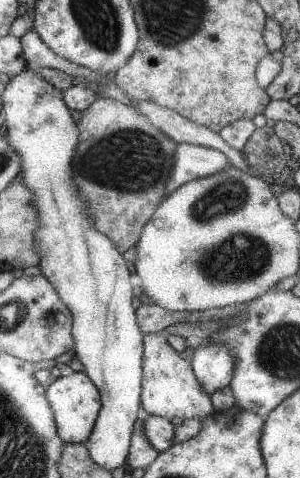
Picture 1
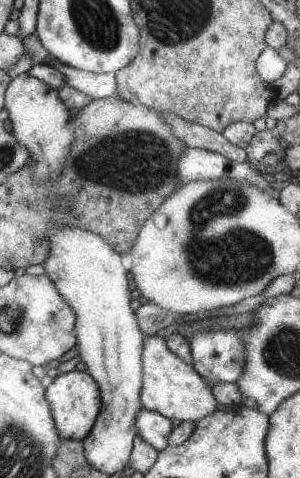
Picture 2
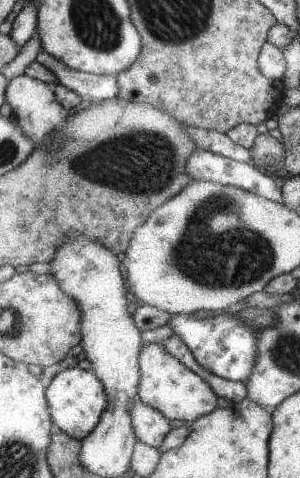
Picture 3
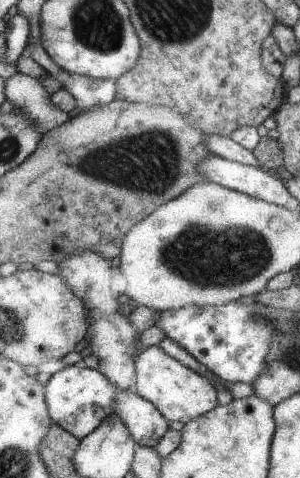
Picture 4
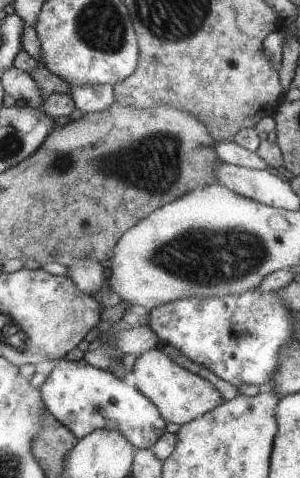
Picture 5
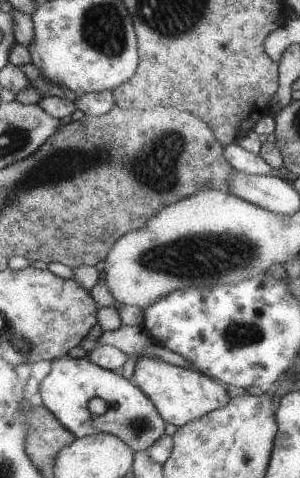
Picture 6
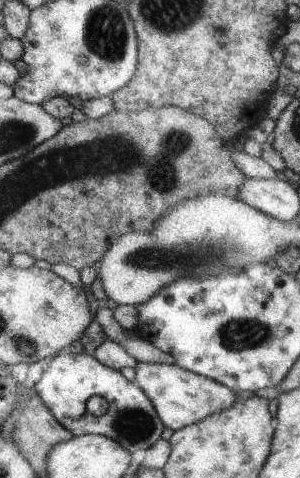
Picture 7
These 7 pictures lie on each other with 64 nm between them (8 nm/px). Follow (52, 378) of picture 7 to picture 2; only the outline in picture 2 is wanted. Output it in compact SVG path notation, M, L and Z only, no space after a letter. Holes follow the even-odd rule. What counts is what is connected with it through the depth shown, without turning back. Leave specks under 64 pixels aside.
M65 368L47 388L45 388L45 398L49 402L55 428L61 440L73 440L81 442L85 436L89 436L97 414L101 412L101 392L97 382L91 378L87 372L77 372L75 368ZM141 410L137 414L137 434L155 450L165 450L169 446L169 434L173 432L169 418L157 414L157 412L145 412Z

